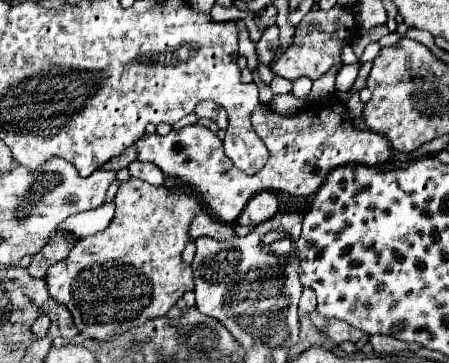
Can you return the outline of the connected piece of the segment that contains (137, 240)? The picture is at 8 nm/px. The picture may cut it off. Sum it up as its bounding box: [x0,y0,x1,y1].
[46,178,202,340]

